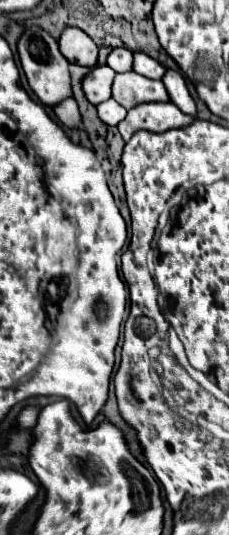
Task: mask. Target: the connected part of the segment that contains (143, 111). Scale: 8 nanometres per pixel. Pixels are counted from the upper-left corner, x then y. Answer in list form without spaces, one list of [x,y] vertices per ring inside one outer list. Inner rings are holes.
[[[147,102],[131,108],[125,120],[119,122],[119,134],[127,142],[135,132],[167,132],[193,122],[193,116],[183,114],[173,102]]]

